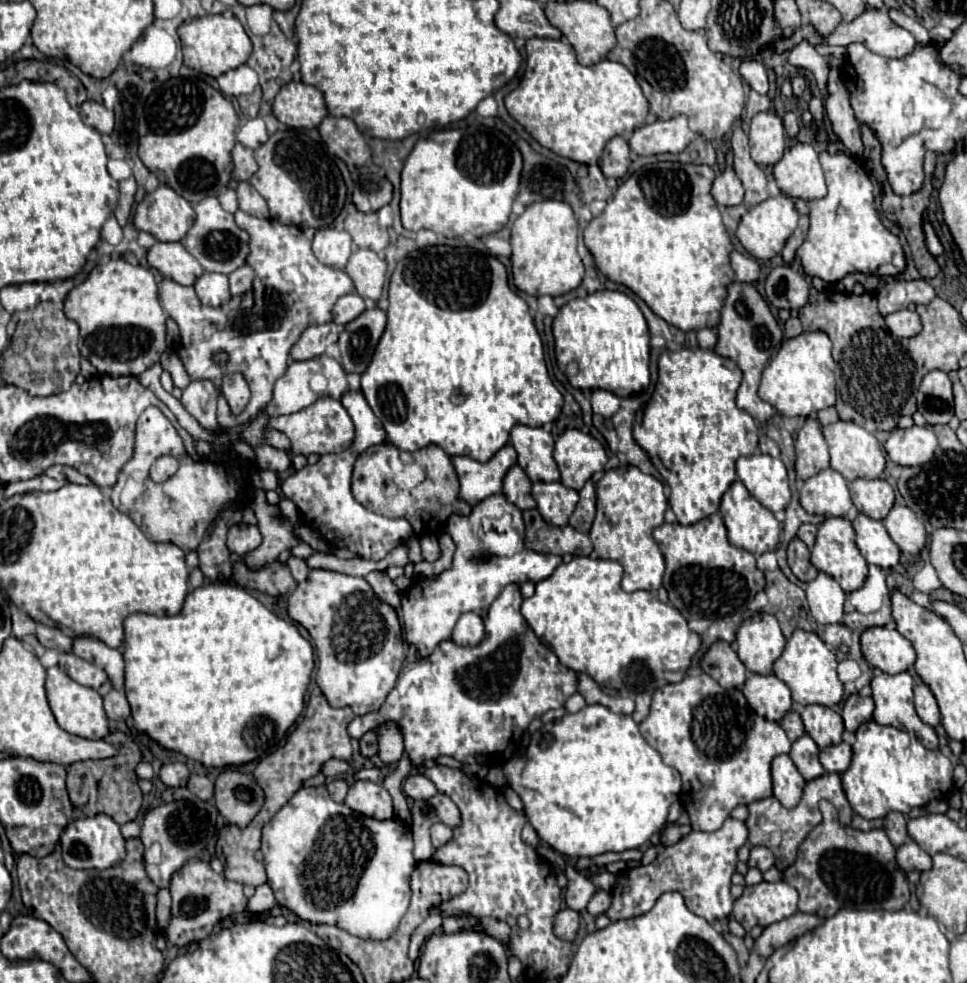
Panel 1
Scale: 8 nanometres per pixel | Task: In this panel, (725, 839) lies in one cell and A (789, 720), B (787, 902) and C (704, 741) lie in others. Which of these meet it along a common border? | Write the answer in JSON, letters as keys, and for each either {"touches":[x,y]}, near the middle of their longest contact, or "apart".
{"A":"apart","B":{"touches":[732,907]},"C":{"touches":[712,830]}}

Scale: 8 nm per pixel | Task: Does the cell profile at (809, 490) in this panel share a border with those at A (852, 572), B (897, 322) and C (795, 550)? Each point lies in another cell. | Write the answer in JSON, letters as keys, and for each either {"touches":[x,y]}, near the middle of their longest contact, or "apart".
{"A":{"touches":[837,516]},"B":"apart","C":"apart"}

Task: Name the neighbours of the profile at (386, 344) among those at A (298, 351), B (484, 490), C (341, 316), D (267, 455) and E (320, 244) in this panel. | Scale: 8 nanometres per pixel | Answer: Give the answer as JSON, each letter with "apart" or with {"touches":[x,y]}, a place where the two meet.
{"A":"apart","B":{"touches":[480,460]},"C":"apart","D":"apart","E":"apart"}

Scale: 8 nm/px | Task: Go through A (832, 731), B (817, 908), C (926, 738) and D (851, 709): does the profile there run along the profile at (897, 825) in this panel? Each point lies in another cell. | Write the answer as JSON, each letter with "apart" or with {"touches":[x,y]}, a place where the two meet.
{"A":"apart","B":{"touches":[889,838]},"C":"apart","D":"apart"}

